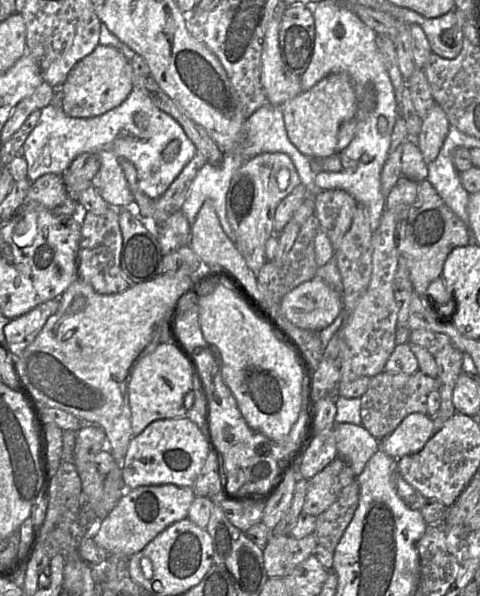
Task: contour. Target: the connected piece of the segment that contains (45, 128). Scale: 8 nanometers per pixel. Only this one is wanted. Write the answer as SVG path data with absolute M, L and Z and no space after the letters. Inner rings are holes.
M136 87L132 88L119 106L93 118L69 117L60 105L53 103L40 111L40 120L20 152L27 163L27 178L33 182L48 173L62 175L77 156L93 153L98 157L100 167L91 179L91 185L110 208L130 207L136 210L136 202L119 163L120 159L133 163L140 190L150 199L156 200L164 194L198 151L181 125L159 109L143 90ZM173 140L180 142L180 149L171 162L166 162L163 151Z

